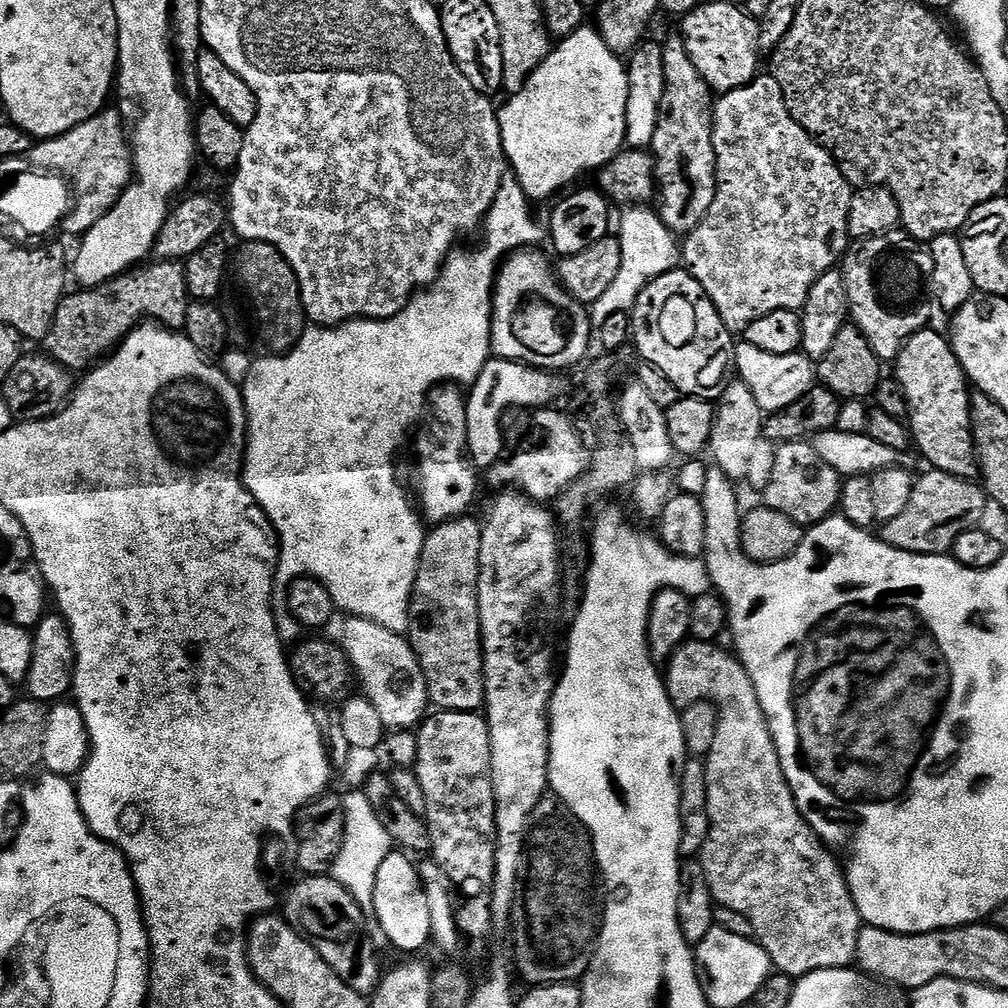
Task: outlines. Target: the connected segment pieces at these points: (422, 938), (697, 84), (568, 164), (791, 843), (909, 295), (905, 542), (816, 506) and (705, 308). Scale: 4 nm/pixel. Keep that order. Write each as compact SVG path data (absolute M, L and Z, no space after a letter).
M394 850L386 862L382 862L378 879L374 881L374 910L391 947L401 948L404 952L416 952L427 944L429 946L432 940L430 911L417 865L407 859L411 860L403 851Z
M672 36L662 44L665 62L665 92L661 100L660 116L657 118L657 129L654 130L650 145L650 155L656 165L656 186L658 189L658 215L662 223L677 234L694 231L706 218L716 193L716 155L712 141L712 109L714 93L708 83L701 78L683 39Z
M581 26L559 41L538 70L530 74L522 90L511 93L504 109L501 107L498 112L507 167L532 202L548 200L555 192L563 193L563 188L574 183L583 172L603 169L626 144L628 69L625 61L606 46L599 31L588 27Z
M689 639L668 661L666 665L666 687L672 704L678 710L694 706L700 700L709 700L716 706L718 714L718 734L714 734L714 746L712 752L704 760L706 770L706 794L708 795L708 817L710 818L710 830L704 843L704 850L698 859L704 866L706 882L712 891L713 901L719 907L738 910L754 926L754 939L762 945L766 954L772 959L772 967L777 972L784 972L790 977L799 978L810 974L814 970L830 970L831 968L847 968L856 959L856 947L860 937L862 921L860 911L854 902L854 898L848 889L848 879L844 876L841 861L826 847L823 840L816 835L815 830L805 822L804 816L798 810L794 794L788 785L788 779L784 776L782 762L778 758L778 750L774 746L774 738L770 734L770 726L766 714L762 710L762 702L758 702L758 694L754 690L754 682L750 674L740 663L739 659L731 651L719 648L719 643L707 644L701 640Z
M897 230L886 236L874 236L870 240L855 241L842 257L842 271L846 282L846 294L850 309L851 323L862 330L870 350L878 354L881 362L895 361L904 344L916 332L923 332L932 320L934 304L926 295L928 278L932 274L932 258L923 247L918 246L907 232Z
M928 470L924 477L916 480L906 510L902 510L898 518L883 525L883 535L887 543L895 544L907 552L919 552L925 556L948 554L951 553L958 534L966 534L966 530L981 523L984 504L986 505L986 493L983 487L967 480L959 480L945 472Z
M791 440L776 449L774 471L770 486L766 486L762 494L762 504L770 510L778 510L778 514L786 514L786 518L801 526L823 524L826 517L837 511L841 485L841 476L831 466L826 466L822 458L818 458L811 443Z
M673 270L651 280L638 294L630 319L631 343L643 363L662 370L685 396L719 401L726 387L724 375L734 364L734 336L691 274Z

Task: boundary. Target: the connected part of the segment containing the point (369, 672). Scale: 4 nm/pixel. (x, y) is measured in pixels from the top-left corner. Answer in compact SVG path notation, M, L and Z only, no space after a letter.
M348 616L344 624L344 640L342 647L348 655L349 665L358 684L361 684L363 695L378 709L382 717L385 729L388 730L412 730L424 720L430 708L428 687L426 678L422 674L422 666L418 666L418 658L410 647L407 639L401 633L394 630L386 630L374 622L370 622L361 616Z

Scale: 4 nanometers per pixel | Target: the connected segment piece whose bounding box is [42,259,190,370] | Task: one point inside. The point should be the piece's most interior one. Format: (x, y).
(88, 325)

